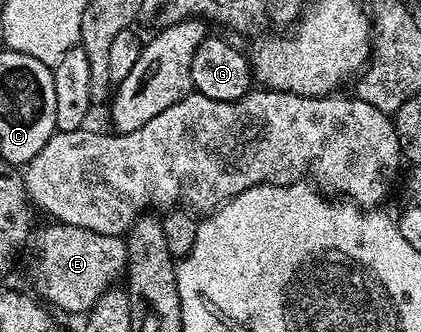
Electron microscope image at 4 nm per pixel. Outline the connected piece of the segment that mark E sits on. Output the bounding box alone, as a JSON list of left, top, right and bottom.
[27,223,129,315]

